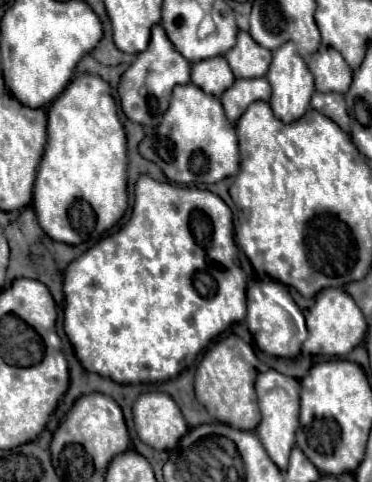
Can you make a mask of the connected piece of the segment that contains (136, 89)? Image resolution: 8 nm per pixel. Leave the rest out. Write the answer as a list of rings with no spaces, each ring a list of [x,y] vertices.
[[[155,25],[151,29],[149,47],[137,55],[137,59],[121,75],[119,81],[121,109],[127,115],[127,119],[143,127],[159,125],[163,113],[167,111],[173,87],[189,83],[189,73],[191,73],[191,63],[171,45],[171,41],[167,41],[167,33],[163,33],[163,27]]]

